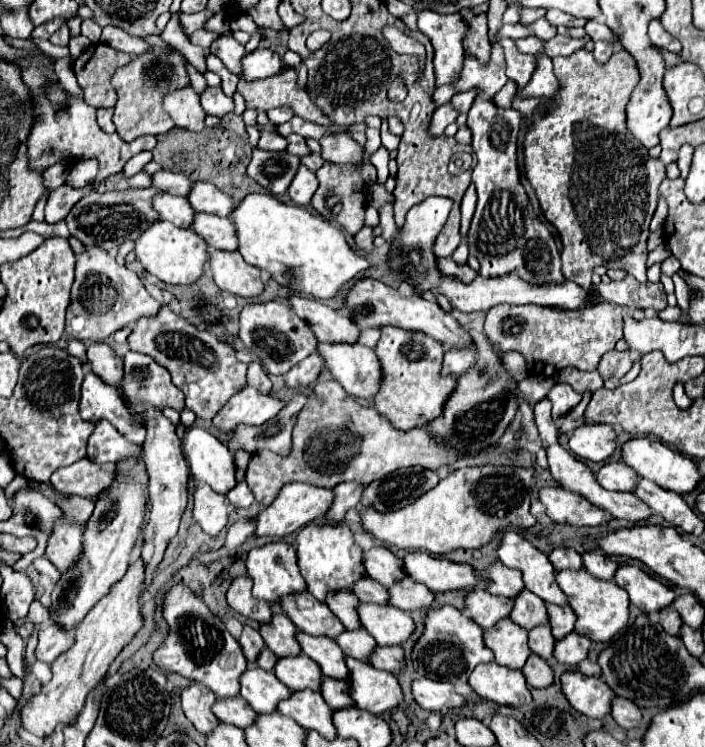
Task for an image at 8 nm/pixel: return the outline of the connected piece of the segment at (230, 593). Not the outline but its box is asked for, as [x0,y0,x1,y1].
[227,576,271,622]

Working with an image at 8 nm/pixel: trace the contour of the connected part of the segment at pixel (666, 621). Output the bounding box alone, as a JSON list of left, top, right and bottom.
[659,606,683,634]

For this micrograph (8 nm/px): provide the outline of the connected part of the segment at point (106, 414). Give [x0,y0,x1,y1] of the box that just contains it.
[81,372,145,444]

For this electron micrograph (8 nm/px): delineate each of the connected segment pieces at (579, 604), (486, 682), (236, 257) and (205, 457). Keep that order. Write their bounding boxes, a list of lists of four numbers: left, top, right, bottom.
[[557,568,629,642],[469,662,531,706],[209,250,265,298],[181,428,237,494]]

